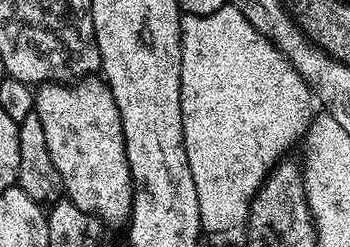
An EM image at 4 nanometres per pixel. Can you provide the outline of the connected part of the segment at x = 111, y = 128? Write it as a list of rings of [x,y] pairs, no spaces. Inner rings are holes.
[[[89,77],[72,85],[47,83],[36,88],[33,110],[39,117],[39,125],[43,125],[43,134],[47,137],[47,153],[51,153],[55,169],[59,169],[61,185],[68,202],[79,205],[83,213],[91,213],[110,229],[116,229],[120,223],[121,226],[128,224],[133,208],[133,182],[127,165],[119,109],[108,86],[97,77]]]

